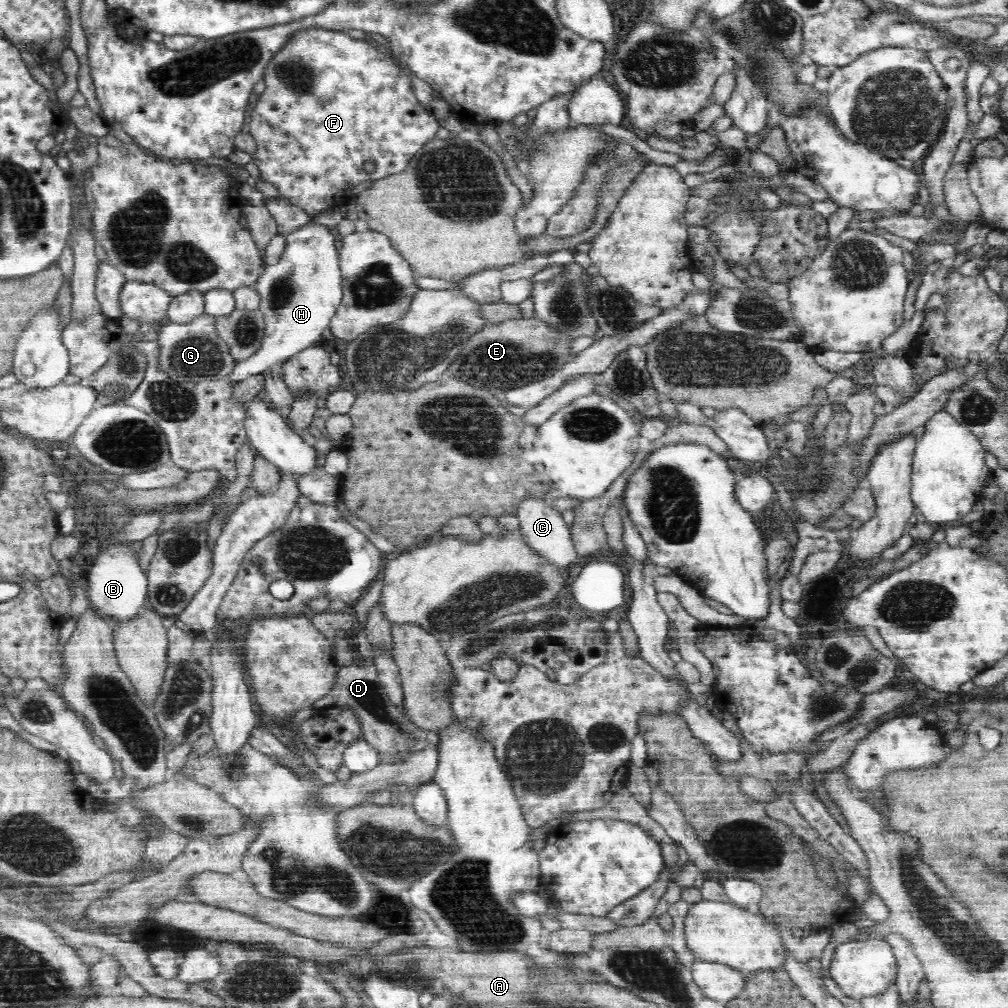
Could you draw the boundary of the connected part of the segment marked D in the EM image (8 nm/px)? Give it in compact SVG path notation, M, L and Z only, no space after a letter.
M370 662L370 666L340 666L338 665L338 674L336 674L336 684L333 686L330 694L328 696L324 696L324 698L320 698L314 704L315 708L322 709L324 707L333 707L336 705L338 708L348 708L352 709L357 716L357 720L360 721L360 726L362 729L361 739L364 741L368 741L380 754L382 757L382 763L396 763L396 759L394 756L400 752L400 750L405 750L405 752L418 752L418 750L424 750L424 748L435 748L437 747L438 741L440 737L438 737L437 732L428 732L423 728L420 728L417 724L414 724L406 715L402 715L402 711L390 701L390 697L388 696L388 692L384 688L383 683L379 679L376 670L374 670L374 666L372 666L372 662Z

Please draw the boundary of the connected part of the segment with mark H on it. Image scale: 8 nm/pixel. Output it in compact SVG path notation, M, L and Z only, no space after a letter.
M312 220L294 228L285 239L286 246L280 262L264 265L263 273L254 284L260 295L259 309L264 313L266 323L262 346L256 354L236 362L232 374L228 374L228 381L232 384L277 367L304 348L319 343L340 306L343 297L342 273L339 251L334 246L330 228Z

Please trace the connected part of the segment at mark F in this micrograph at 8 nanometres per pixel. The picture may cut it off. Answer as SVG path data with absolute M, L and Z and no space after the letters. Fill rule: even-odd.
M314 27L296 32L290 38L290 42L284 44L282 49L276 52L276 55L268 63L264 71L263 79L265 89L259 95L258 102L256 102L256 106L254 106L254 110L249 117L249 133L253 136L257 144L256 152L252 155L252 161L258 166L261 178L276 186L283 199L295 204L312 217L320 214L320 212L324 212L327 208L334 208L334 204L338 204L338 196L342 196L343 193L347 194L348 190L353 188L358 189L368 182L380 180L382 177L402 172L408 166L410 160L414 158L414 154L426 143L435 138L439 126L442 125L430 112L427 104L420 100L419 95L414 93L412 79L404 73L402 67L397 65L397 61L393 57L373 48L370 43L351 38L344 31L332 31ZM366 162L372 162L374 164L375 170L373 173L365 172L362 169L362 166Z

